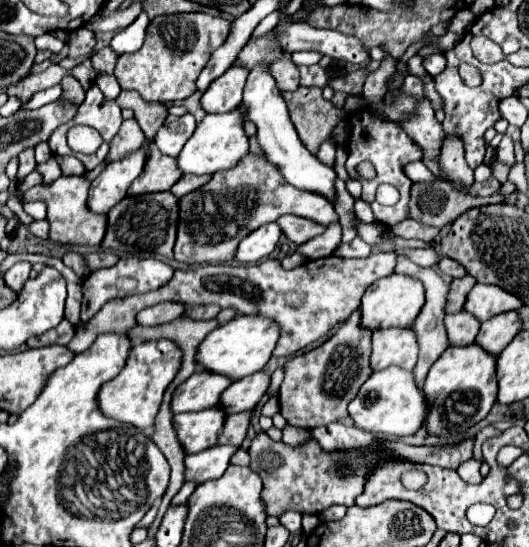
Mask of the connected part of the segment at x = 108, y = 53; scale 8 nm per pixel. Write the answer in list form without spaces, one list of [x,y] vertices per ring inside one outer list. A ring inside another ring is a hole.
[[[104,46],[102,50],[98,50],[98,52],[92,54],[92,64],[94,64],[96,72],[112,74],[114,66],[116,66],[116,60],[118,60],[118,54],[110,46]]]

